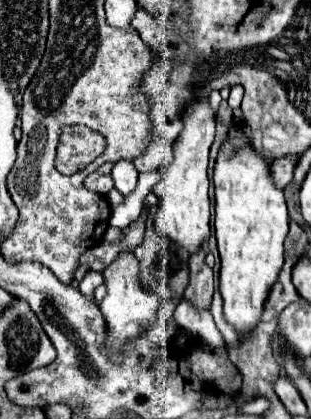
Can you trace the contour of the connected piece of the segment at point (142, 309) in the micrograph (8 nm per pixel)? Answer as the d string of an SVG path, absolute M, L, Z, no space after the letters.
M125 250L121 252L105 270L103 270L103 280L105 280L105 286L107 286L107 294L103 298L103 302L99 304L101 306L101 312L107 320L107 326L109 326L109 348L113 352L113 358L111 362L117 362L117 352L121 350L121 346L133 338L133 336L139 336L139 332L145 332L147 328L153 326L155 318L157 318L157 308L161 304L161 298L143 288L141 286L141 278L139 278L139 260L135 258L133 250Z

